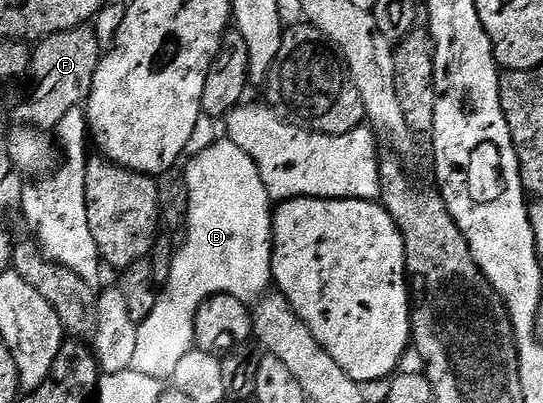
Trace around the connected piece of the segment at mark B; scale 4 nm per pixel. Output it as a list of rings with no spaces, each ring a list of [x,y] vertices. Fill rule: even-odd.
[[[219,139],[212,143],[212,147],[208,147],[208,151],[200,151],[200,155],[189,158],[185,165],[186,239],[170,265],[166,286],[161,286],[152,315],[138,322],[136,356],[132,359],[132,367],[140,371],[140,375],[152,375],[163,379],[173,378],[180,359],[184,359],[184,355],[188,355],[188,351],[195,348],[196,311],[200,311],[205,301],[215,293],[227,293],[241,301],[254,303],[266,296],[274,279],[272,198],[266,190],[266,184],[260,177],[260,171],[252,155],[248,155],[248,151],[240,151],[240,147],[236,147],[236,143],[228,139]]]

